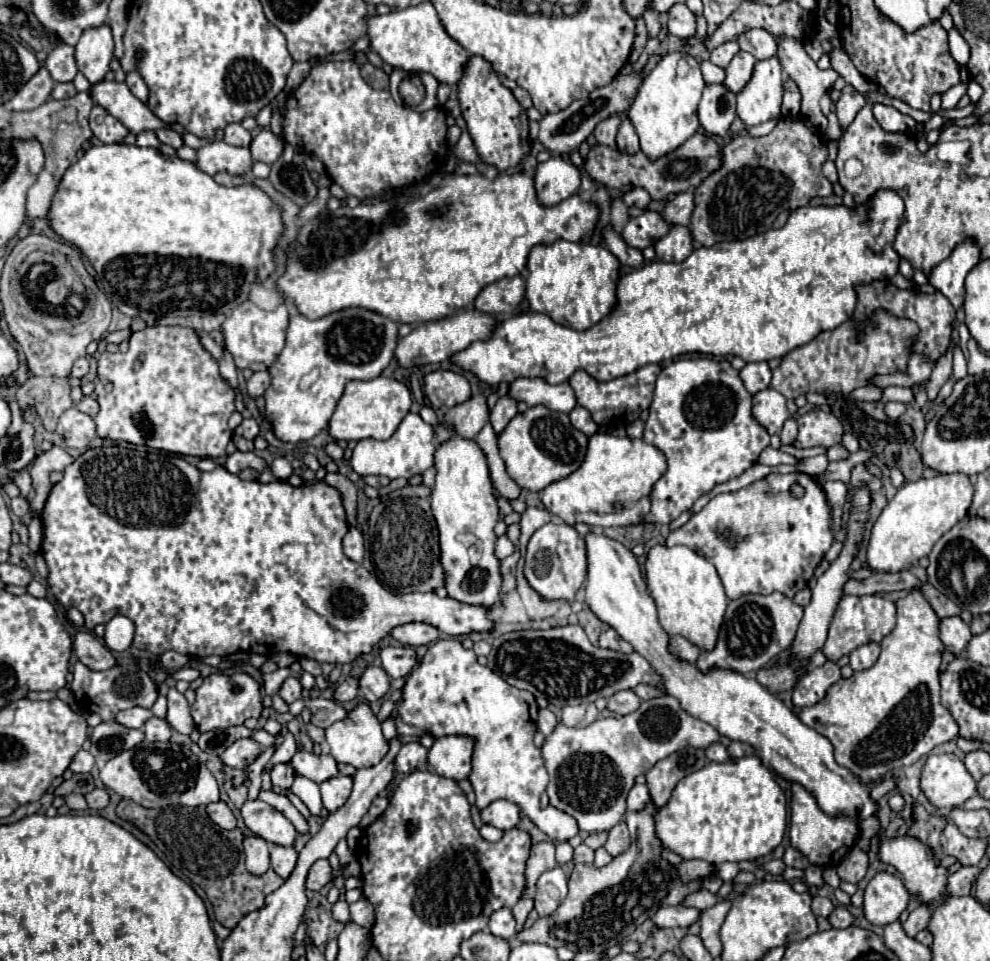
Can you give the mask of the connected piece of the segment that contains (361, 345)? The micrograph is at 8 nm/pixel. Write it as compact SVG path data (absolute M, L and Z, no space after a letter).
M350 307L316 321L302 313L290 317L286 347L268 367L272 383L264 393L266 419L272 423L274 435L290 443L316 437L326 429L326 423L342 397L344 385L348 381L368 381L378 377L392 361L396 345L398 323L368 309Z

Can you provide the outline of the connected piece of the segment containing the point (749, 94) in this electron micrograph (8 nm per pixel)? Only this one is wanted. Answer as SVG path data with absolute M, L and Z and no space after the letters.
M778 59L756 61L750 83L738 95L738 117L744 125L758 125L780 115L782 69Z

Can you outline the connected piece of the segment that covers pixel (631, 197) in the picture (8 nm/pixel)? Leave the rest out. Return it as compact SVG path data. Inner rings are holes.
M632 187L628 193L622 195L622 201L630 207L630 205L636 205L640 209L646 209L646 205L652 201L650 195L642 189L642 187Z

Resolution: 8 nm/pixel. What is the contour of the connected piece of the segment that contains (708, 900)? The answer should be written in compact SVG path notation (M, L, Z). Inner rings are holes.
M702 889L702 891L692 893L690 897L686 897L681 905L684 907L694 907L698 909L698 911L704 911L704 909L712 907L714 903L718 903L718 899L716 899L708 889Z

